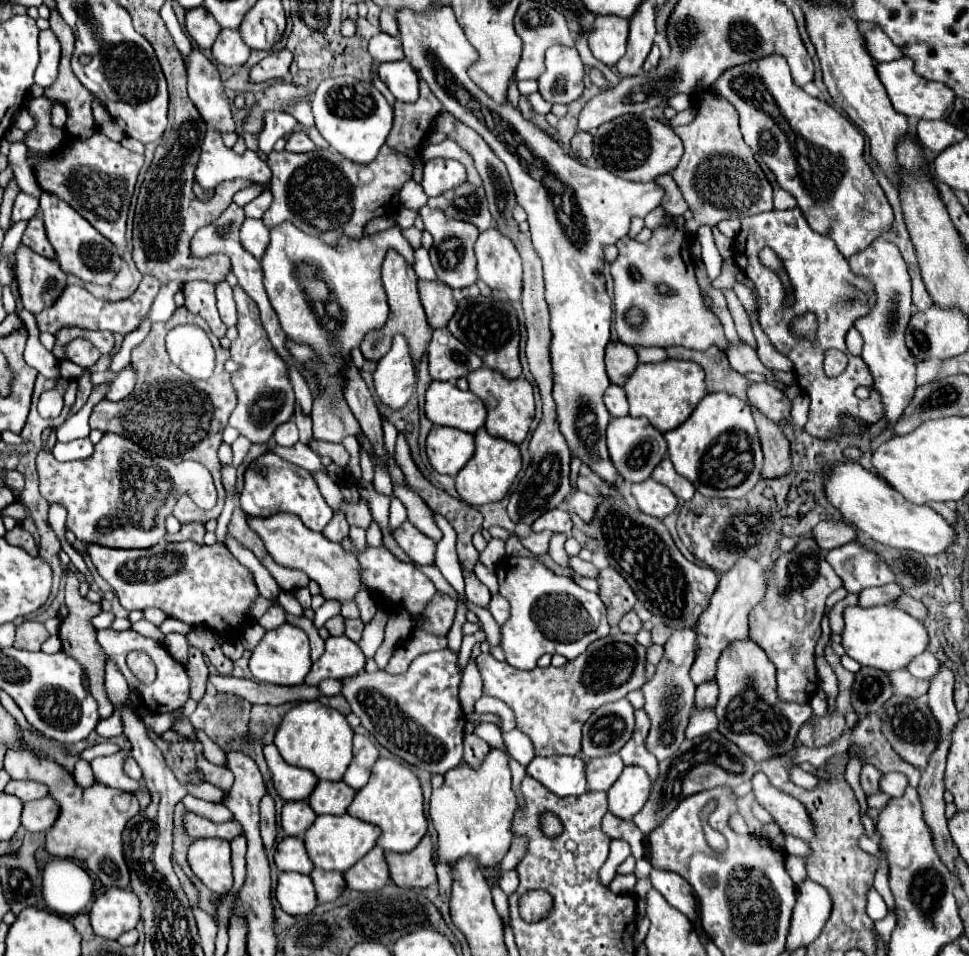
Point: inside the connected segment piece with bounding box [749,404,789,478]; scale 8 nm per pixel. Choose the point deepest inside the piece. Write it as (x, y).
(775, 446)

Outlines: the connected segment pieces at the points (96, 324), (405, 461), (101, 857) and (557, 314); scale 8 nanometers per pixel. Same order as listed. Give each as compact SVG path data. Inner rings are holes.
M145 274L139 288L135 290L135 294L131 298L125 298L119 302L107 302L107 300L95 298L93 294L89 294L85 290L85 286L81 286L81 284L69 284L65 288L65 294L61 294L61 298L49 310L43 310L41 314L37 314L37 324L39 324L39 330L51 332L51 334L55 334L59 328L63 328L67 324L77 324L77 326L83 326L89 330L111 330L113 334L127 336L147 318L149 308L155 300L159 288L161 288L161 282L155 276Z
M399 432L399 436L397 436L397 444L395 444L395 460L397 460L399 468L403 470L403 474L405 474L407 482L409 482L409 486L411 486L411 488L427 502L427 506L429 506L433 512L441 514L441 516L453 526L453 530L457 532L457 556L459 556L459 562L469 562L469 570L473 570L475 562L479 560L479 552L477 552L475 546L471 544L471 538L473 538L475 532L481 530L481 522L483 522L481 512L479 512L477 508L469 506L467 502L463 502L461 498L453 498L453 496L445 494L445 490L437 490L437 488L435 488L435 486L419 472L419 468L415 466L413 458L411 458L411 450L409 450L409 454L407 454L407 438L405 438L403 432Z
M7 750L5 770L13 780L37 780L49 786L49 794L59 802L61 814L53 828L47 832L47 852L55 858L71 858L83 862L101 882L111 888L129 886L129 868L123 856L123 830L125 824L139 814L139 802L135 794L127 794L103 784L93 784L91 788L77 788L71 774L67 774L59 764L35 758L29 750Z
M439 6L435 10L429 10L425 14L413 14L411 10L401 10L397 12L397 22L401 28L401 42L405 50L405 58L411 62L415 72L429 84L433 94L441 100L445 110L453 114L457 120L465 122L471 126L489 146L491 150L505 162L511 182L517 194L517 202L523 206L527 212L527 222L531 228L531 242L537 252L537 256L543 262L543 280L545 280L545 302L549 306L549 328L551 328L551 344L549 344L549 356L551 356L551 366L553 366L553 400L557 406L557 422L559 430L567 440L567 446L571 454L575 454L583 464L587 464L599 478L611 482L615 486L617 482L617 470L607 466L607 450L605 450L605 428L609 424L609 412L603 404L603 392L609 386L609 378L605 372L605 362L603 362L603 352L611 336L611 298L607 296L605 290L605 278L603 278L603 246L605 244L615 244L619 238L627 236L629 232L629 222L633 216L645 216L653 208L659 206L663 198L663 190L655 182L629 182L613 172L605 170L603 166L585 164L579 162L577 158L569 156L563 152L559 142L543 132L539 126L529 122L521 110L517 110L509 100L505 104L497 104L491 100L467 74L469 66L479 58L477 50L469 44L465 38L465 32L461 26L457 26L455 14L451 8ZM585 412L593 412L597 418L597 442L593 446L587 446L579 432L577 432L577 418Z

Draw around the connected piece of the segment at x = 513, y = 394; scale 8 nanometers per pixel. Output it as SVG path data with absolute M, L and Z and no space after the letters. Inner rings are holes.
M483 366L481 370L475 370L467 376L469 390L479 396L487 406L487 424L485 430L491 436L501 436L503 440L509 440L513 444L521 444L529 432L529 426L535 416L535 398L533 398L533 386L525 378L507 380L497 370L491 370Z

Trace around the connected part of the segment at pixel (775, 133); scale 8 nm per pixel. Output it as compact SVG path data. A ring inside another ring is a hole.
M781 56L761 58L761 62L749 62L745 66L735 66L727 70L715 84L721 96L725 96L739 112L739 126L745 144L759 154L759 158L775 174L777 184L787 190L801 208L809 226L829 236L843 256L853 256L861 252L869 242L887 232L893 224L893 210L881 190L879 182L873 178L869 164L863 158L865 138L863 134L833 106L809 96L799 88L789 74L789 66Z

